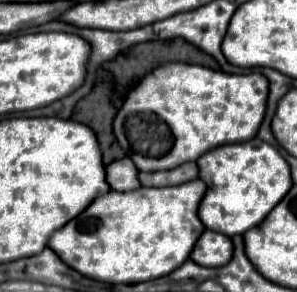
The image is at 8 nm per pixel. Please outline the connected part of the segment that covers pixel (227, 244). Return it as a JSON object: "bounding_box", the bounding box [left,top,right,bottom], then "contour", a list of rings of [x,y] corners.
{"bounding_box":[189,230,233,266],"contour":[[[205,230],[189,258],[201,266],[225,266],[233,256],[233,244],[225,234],[217,234],[213,230]]]}

